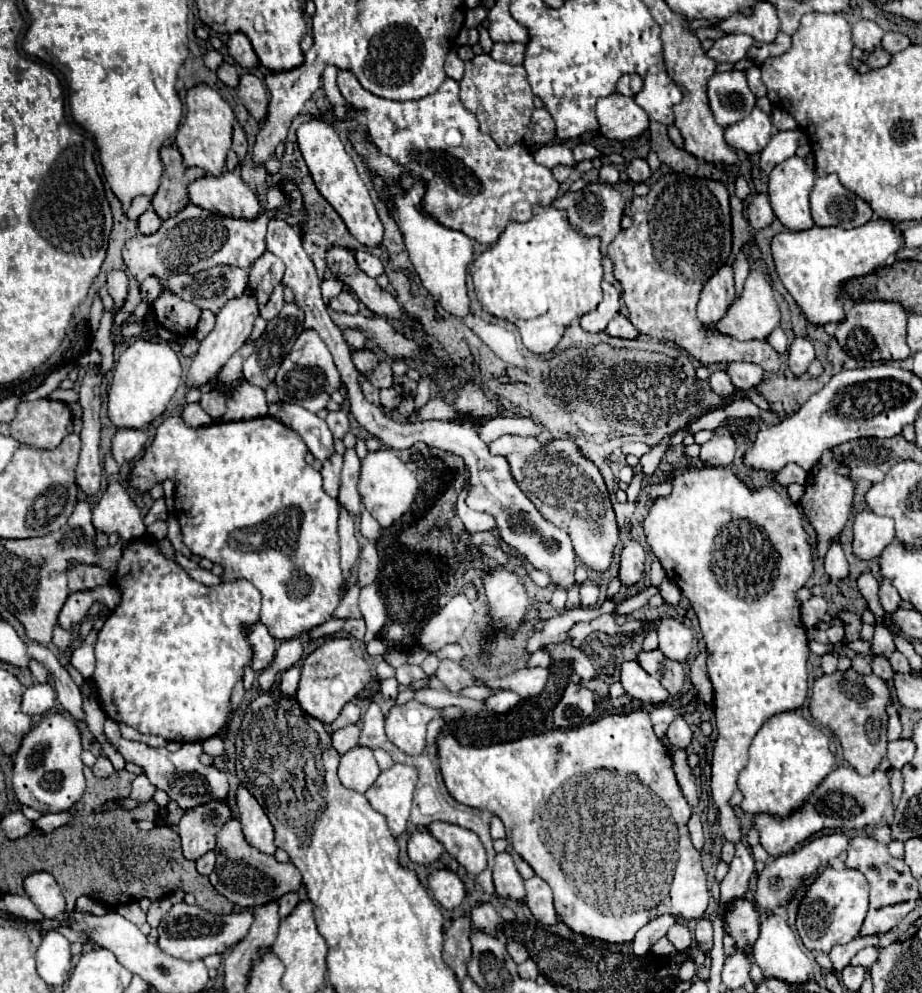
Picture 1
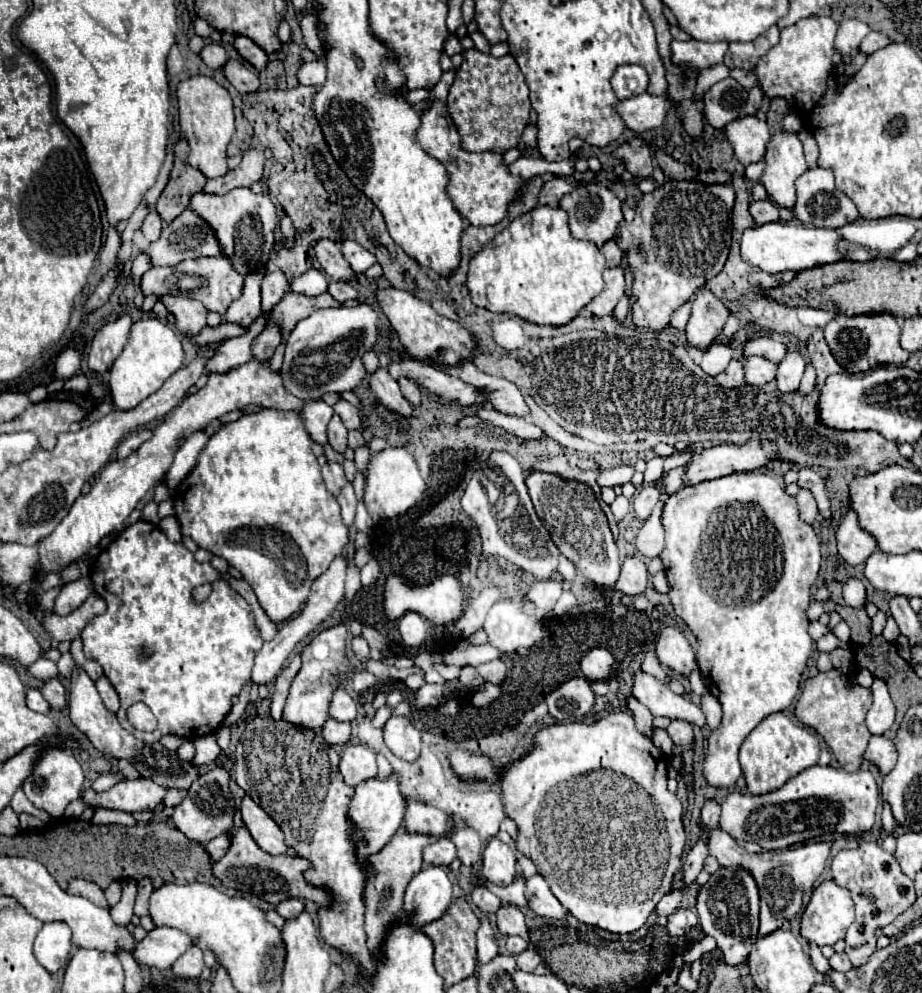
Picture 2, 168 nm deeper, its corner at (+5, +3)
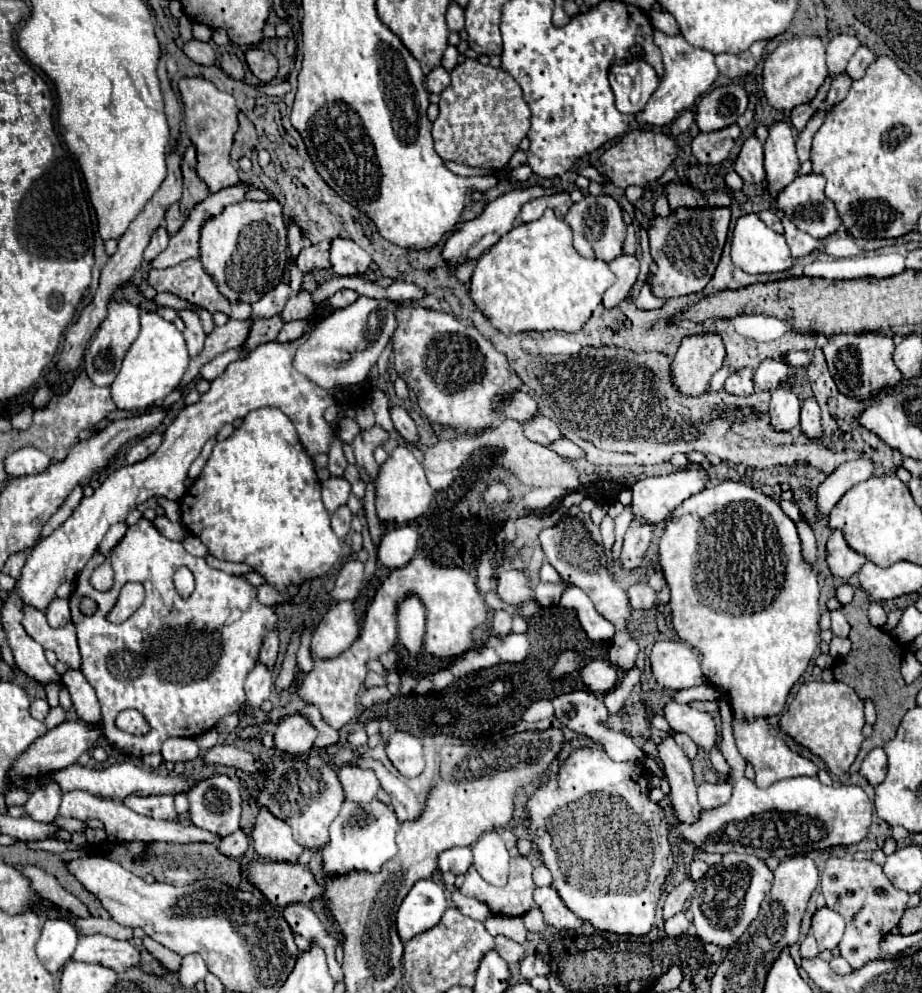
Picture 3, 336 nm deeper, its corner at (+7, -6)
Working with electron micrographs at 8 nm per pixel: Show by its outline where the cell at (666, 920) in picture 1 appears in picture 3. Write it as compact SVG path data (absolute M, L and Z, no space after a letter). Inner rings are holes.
M702 783L698 785L698 801L702 809L716 809L724 805L732 795L730 783Z

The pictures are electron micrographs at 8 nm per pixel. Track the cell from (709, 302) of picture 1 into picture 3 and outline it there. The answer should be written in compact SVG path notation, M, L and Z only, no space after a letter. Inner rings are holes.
M718 333L684 337L672 361L672 381L686 395L702 395L724 359L726 349Z

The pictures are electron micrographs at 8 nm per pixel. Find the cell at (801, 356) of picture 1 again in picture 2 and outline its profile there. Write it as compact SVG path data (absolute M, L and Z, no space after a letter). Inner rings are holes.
M788 352L786 358L778 364L776 384L782 392L796 392L800 386L800 378L804 374L804 358L800 352Z

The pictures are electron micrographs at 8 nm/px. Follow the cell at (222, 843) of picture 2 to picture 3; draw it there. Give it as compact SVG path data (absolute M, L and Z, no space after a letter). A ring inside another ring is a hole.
M238 829L232 835L220 839L220 843L218 843L218 851L222 855L230 857L230 859L242 859L246 847L248 847L248 839L246 839L246 835L244 835L242 829Z

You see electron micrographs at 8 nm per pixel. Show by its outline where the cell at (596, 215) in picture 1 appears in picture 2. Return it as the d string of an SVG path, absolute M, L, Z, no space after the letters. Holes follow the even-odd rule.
M582 184L578 188L574 188L570 194L566 194L560 202L560 208L564 208L570 216L570 232L574 238L578 240L590 240L594 242L598 248L602 248L604 242L608 242L610 238L614 238L618 224L624 220L622 218L622 210L620 210L620 200L618 196L602 186L602 184Z

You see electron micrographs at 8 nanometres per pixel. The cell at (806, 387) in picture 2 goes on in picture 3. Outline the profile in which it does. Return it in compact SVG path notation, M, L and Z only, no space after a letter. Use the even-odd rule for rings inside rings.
M808 397L802 403L800 427L808 437L820 437L820 407L814 397Z

